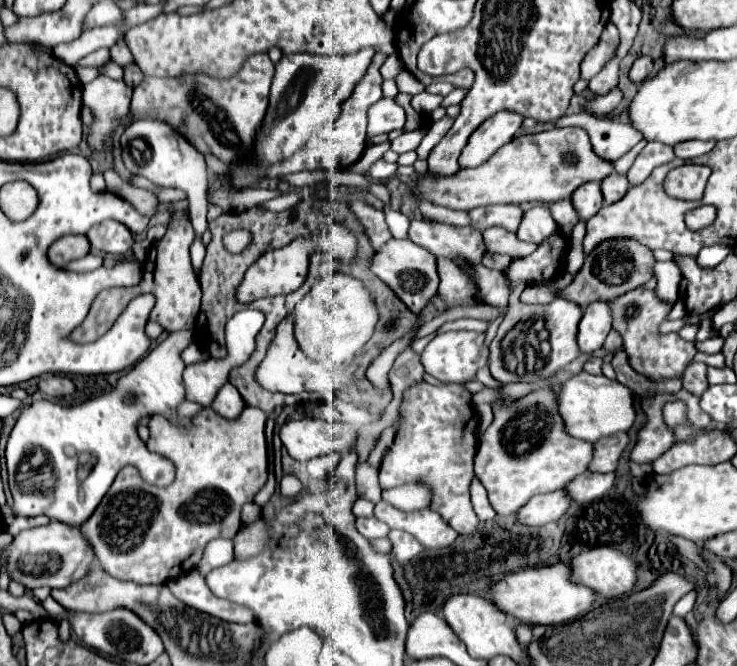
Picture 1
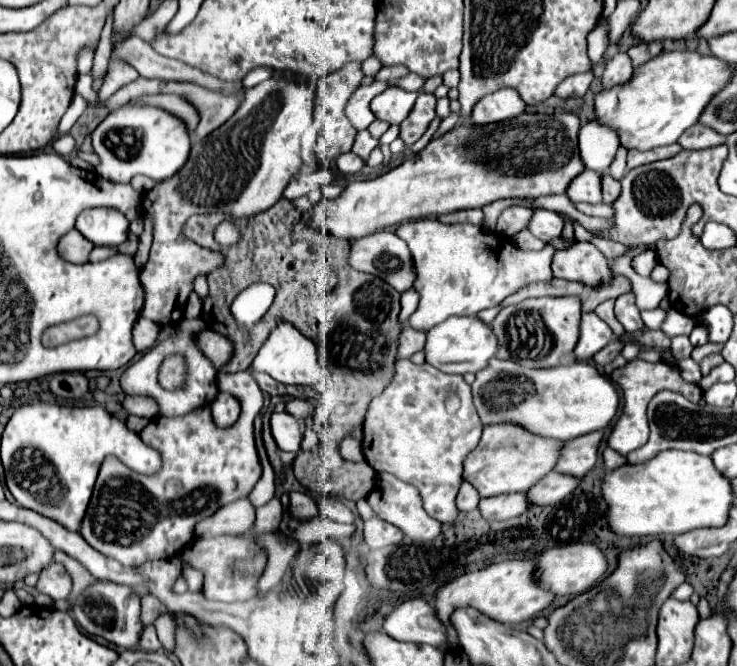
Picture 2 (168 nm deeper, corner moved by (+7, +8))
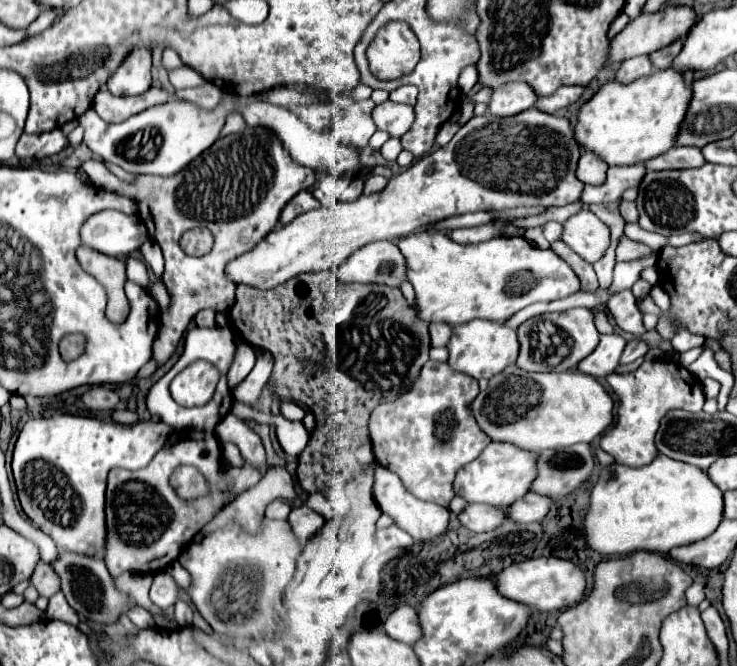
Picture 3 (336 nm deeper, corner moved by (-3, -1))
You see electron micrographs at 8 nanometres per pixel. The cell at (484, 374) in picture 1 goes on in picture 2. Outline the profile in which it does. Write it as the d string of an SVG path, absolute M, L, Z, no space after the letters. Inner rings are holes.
M489 360L487 368L477 372L477 380L473 382L473 404L479 412L483 424L499 424L499 422L513 422L521 424L523 428L555 438L555 440L573 440L573 436L583 436L595 430L605 430L617 414L619 408L619 392L611 378L601 374L601 370L589 362L575 362L571 366L557 366L557 368L525 368L511 360Z

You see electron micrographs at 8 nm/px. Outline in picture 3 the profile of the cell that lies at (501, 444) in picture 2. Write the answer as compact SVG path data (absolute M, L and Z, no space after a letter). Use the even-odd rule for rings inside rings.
M489 443L475 461L459 469L453 481L453 489L467 503L485 503L497 509L509 507L529 491L533 479L537 477L535 461L537 453L523 451L511 443Z

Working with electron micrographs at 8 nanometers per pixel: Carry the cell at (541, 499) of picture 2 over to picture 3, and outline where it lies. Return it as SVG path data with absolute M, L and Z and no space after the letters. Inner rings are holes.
M529 491L527 495L523 495L519 501L515 501L513 505L509 505L505 509L507 519L515 521L515 523L533 523L533 521L541 521L551 507L551 499L537 495L533 491Z

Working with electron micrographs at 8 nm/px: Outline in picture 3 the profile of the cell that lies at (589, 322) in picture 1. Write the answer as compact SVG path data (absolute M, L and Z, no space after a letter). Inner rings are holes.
M617 333L613 335L601 335L601 341L597 345L597 349L587 355L579 365L577 369L585 375L591 375L591 377L607 377L609 373L613 373L619 365L619 357L623 353L623 347L625 347L625 339Z

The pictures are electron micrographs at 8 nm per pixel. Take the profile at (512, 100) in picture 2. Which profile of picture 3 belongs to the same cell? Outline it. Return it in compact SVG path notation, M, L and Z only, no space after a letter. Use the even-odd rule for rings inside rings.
M523 81L499 85L499 89L493 91L493 97L489 103L489 113L499 115L499 117L517 115L517 113L533 107L535 99L537 99L537 93L529 85L523 85Z

